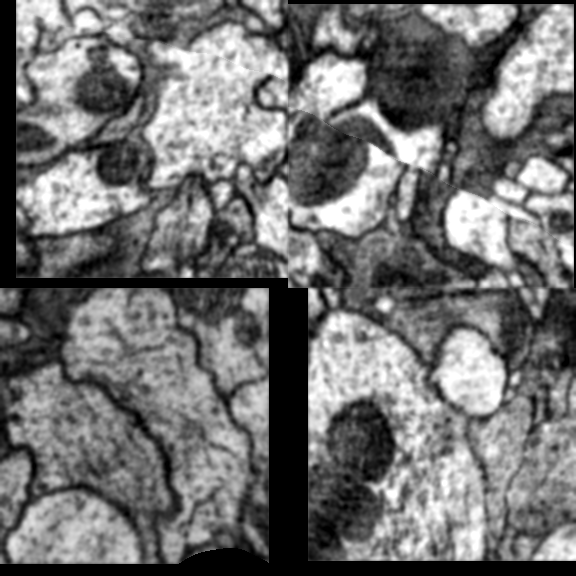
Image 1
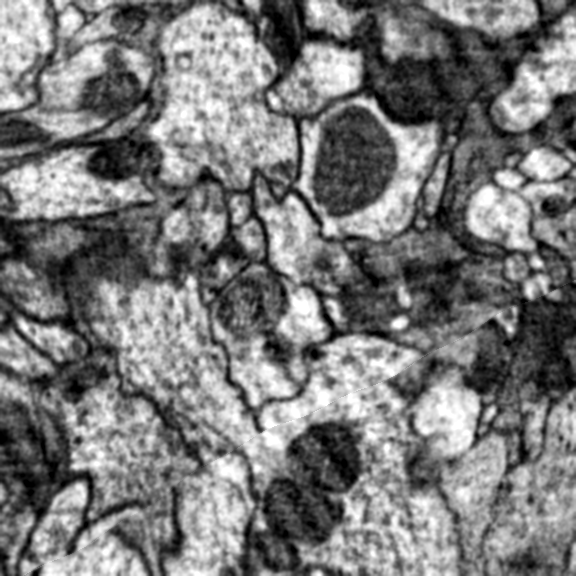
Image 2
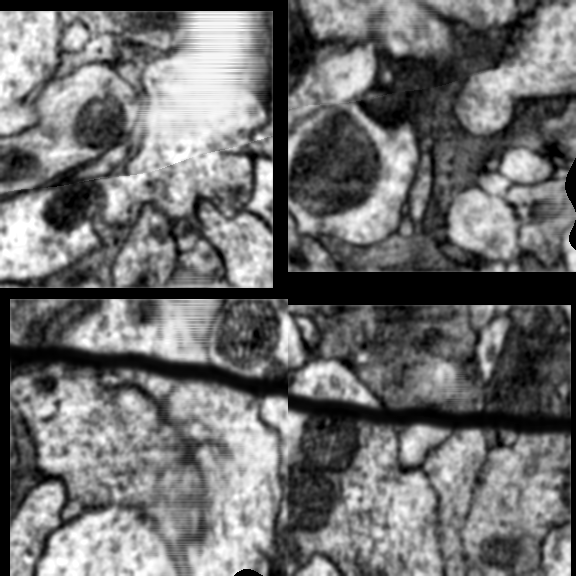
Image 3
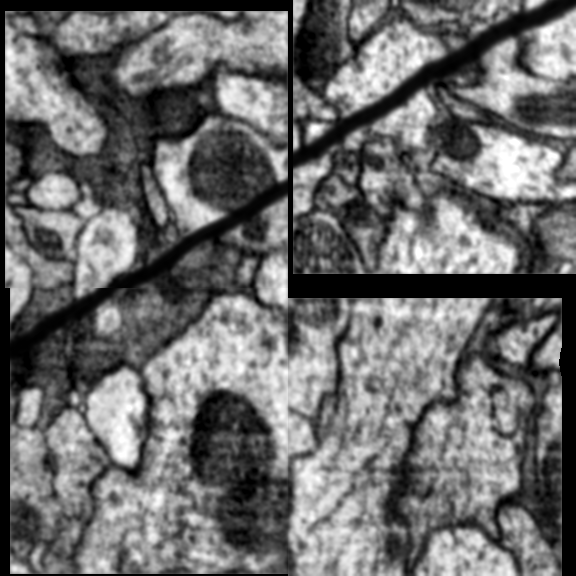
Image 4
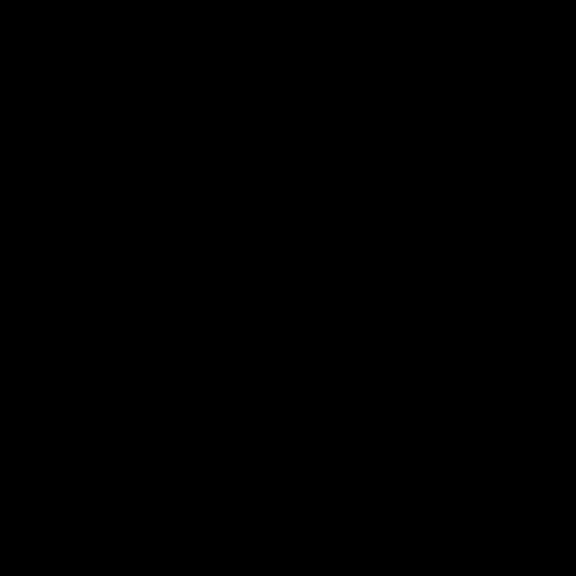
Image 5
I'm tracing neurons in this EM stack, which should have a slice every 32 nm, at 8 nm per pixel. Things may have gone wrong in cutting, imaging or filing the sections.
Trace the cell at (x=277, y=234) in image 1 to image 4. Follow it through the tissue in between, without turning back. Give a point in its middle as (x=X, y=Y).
(x=280, y=210)

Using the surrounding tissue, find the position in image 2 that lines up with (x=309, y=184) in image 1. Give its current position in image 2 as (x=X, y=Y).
(x=337, y=193)

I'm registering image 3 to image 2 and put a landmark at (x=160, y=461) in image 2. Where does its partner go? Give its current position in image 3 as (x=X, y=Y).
(x=151, y=464)

